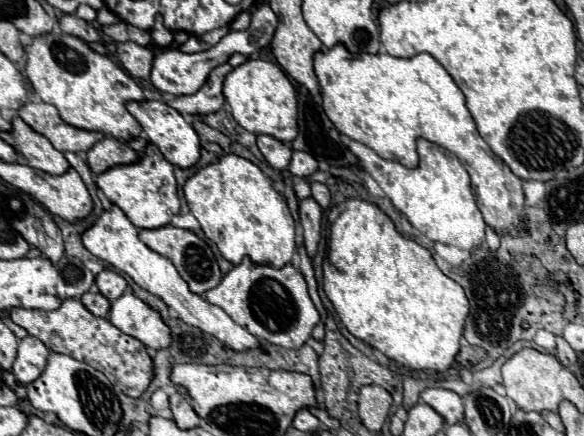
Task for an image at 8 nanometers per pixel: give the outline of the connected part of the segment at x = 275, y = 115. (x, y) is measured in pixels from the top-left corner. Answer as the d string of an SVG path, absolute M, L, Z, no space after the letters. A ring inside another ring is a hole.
M249 57L243 65L235 67L223 83L223 95L231 107L233 119L249 133L267 133L279 141L293 141L297 137L297 97L291 81L279 65Z

